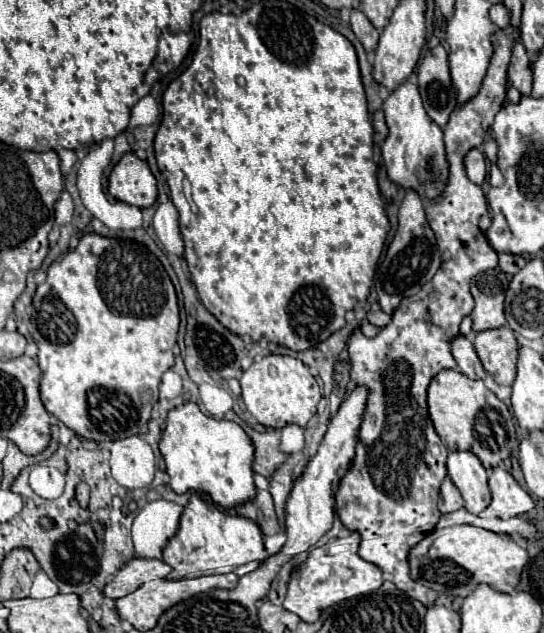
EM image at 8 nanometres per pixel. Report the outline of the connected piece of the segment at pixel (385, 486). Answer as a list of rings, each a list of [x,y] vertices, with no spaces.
[[[511,24],[505,30],[497,30],[493,34],[493,56],[491,56],[487,76],[481,84],[479,94],[475,98],[471,98],[469,102],[465,102],[463,106],[459,106],[451,114],[451,118],[443,130],[445,152],[449,158],[449,182],[445,184],[445,194],[441,194],[441,198],[437,198],[437,202],[429,202],[429,200],[425,202],[427,222],[435,232],[437,246],[441,252],[441,268],[425,286],[421,286],[421,290],[415,296],[401,300],[397,310],[393,310],[391,322],[387,326],[379,328],[377,336],[367,338],[357,328],[357,330],[353,330],[353,334],[347,342],[349,360],[351,360],[351,386],[353,388],[365,386],[367,388],[367,402],[365,402],[361,426],[357,432],[359,442],[355,446],[355,458],[339,482],[339,488],[335,494],[335,504],[337,504],[335,508],[337,508],[337,514],[339,514],[341,522],[345,524],[345,528],[361,534],[359,556],[363,560],[379,566],[383,572],[391,572],[393,584],[399,590],[403,590],[405,594],[409,594],[411,598],[419,600],[423,606],[431,606],[439,598],[439,592],[435,592],[427,586],[421,586],[411,578],[407,556],[409,556],[409,550],[417,542],[421,542],[427,534],[431,534],[435,530],[435,524],[441,518],[441,512],[437,508],[437,500],[439,500],[439,486],[441,486],[443,478],[447,476],[445,458],[449,452],[431,424],[431,418],[427,412],[427,386],[441,370],[457,368],[455,358],[451,354],[451,340],[459,334],[461,320],[473,310],[473,296],[469,292],[471,278],[483,270],[491,270],[497,266],[497,252],[489,246],[485,234],[477,226],[479,218],[483,214],[487,214],[487,200],[485,200],[483,190],[479,186],[475,186],[473,182],[469,182],[469,178],[465,174],[463,160],[471,148],[479,148],[483,144],[485,134],[487,134],[489,126],[493,124],[495,114],[501,110],[501,106],[505,102],[505,94],[507,94],[507,86],[509,86],[507,68],[509,68],[509,60],[511,60],[511,50],[517,40],[519,40],[519,28],[515,28]]]

